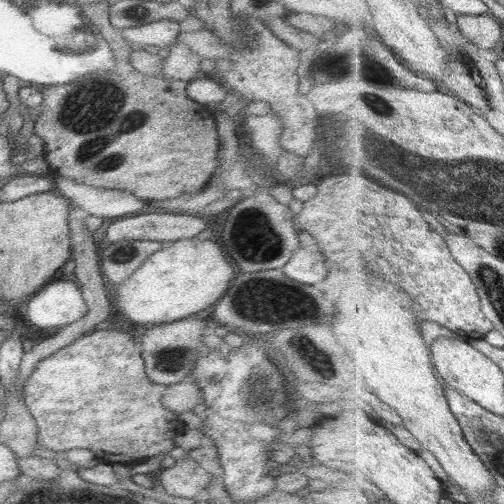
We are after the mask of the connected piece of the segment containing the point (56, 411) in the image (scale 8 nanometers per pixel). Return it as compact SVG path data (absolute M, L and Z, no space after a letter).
M98 330L96 334L88 334L88 336L84 336L84 338L78 338L74 344L64 346L62 350L58 350L58 352L54 352L52 356L44 358L42 362L38 362L36 369L32 370L31 376L26 380L23 386L23 392L26 409L32 414L32 417L35 419L35 424L37 425L38 443L40 446L46 447L48 452L54 451L61 455L62 452L72 450L72 446L76 446L76 448L86 448L94 451L94 453L98 454L100 459L104 459L105 461L117 460L121 463L132 464L139 461L146 461L148 456L155 457L161 453L169 452L176 446L174 438L183 434L186 430L184 422L179 418L179 414L171 412L171 410L166 409L162 404L161 399L163 398L162 394L164 394L164 388L167 387L159 383L156 384L156 382L147 378L145 362L142 360L142 356L140 356L140 352L138 352L138 348L136 348L136 344L134 344L134 340L132 340L130 334L120 332L120 330Z

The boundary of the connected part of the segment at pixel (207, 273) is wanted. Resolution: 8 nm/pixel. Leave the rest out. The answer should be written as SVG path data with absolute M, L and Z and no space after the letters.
M186 238L166 244L152 254L122 286L116 288L114 300L120 310L138 324L166 324L216 304L238 274L236 265L224 256L212 240Z

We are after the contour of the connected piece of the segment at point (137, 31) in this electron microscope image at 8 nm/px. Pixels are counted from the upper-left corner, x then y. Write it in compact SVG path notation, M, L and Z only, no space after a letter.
M158 20L121 31L122 36L134 48L148 48L148 46L159 48L171 47L176 42L178 33L182 33L179 23L172 20Z

